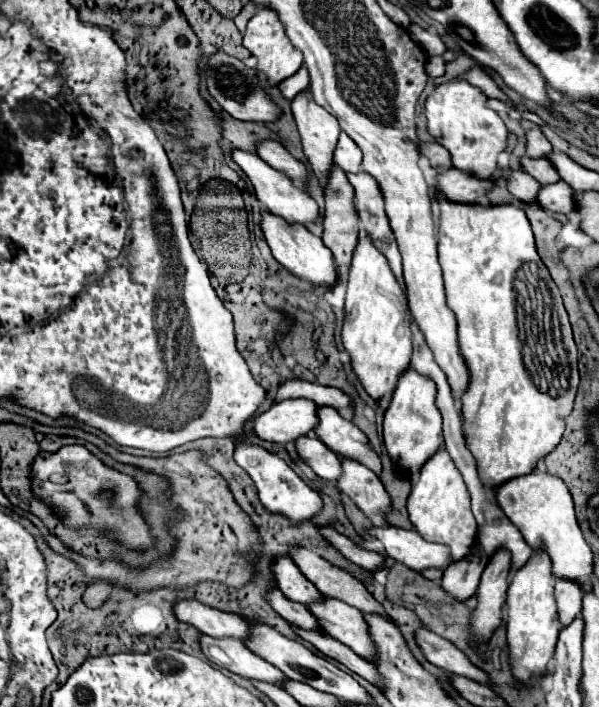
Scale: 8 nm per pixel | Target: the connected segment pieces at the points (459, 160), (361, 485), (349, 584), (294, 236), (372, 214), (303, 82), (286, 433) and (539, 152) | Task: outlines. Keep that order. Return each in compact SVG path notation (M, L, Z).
M454 78L434 88L434 92L426 98L424 114L428 120L428 134L442 144L452 158L452 166L476 178L490 180L496 166L496 156L506 148L506 126L494 110L486 108L486 96L470 86L462 78Z
M340 456L340 462L342 478L334 482L336 488L342 494L350 496L366 516L384 520L384 516L390 512L390 498L378 476L370 468L362 466L358 460Z
M294 546L290 552L290 558L298 566L298 570L324 594L330 598L338 598L342 602L348 602L350 606L356 606L360 612L376 612L386 614L384 608L374 600L374 596L366 590L366 586L350 576L346 570L326 562L318 554L314 554L308 548Z
M262 212L262 222L260 228L264 232L264 238L272 250L272 256L284 266L288 268L292 274L296 274L298 278L310 282L310 284L326 284L332 288L334 284L334 276L336 276L336 268L334 268L334 258L332 252L324 246L322 238L314 236L306 226L302 224L290 224L284 218L278 218L270 212Z
M366 172L348 174L348 180L356 190L356 210L358 210L360 222L362 222L366 234L370 236L370 240L374 240L374 246L390 262L390 270L394 270L396 280L400 282L402 292L406 296L406 286L402 282L402 258L400 258L394 234L388 224L388 216L384 212L382 192L376 186L376 180Z
M300 68L294 76L282 80L278 88L280 88L280 92L282 92L282 96L286 100L292 100L296 94L308 90L308 70L306 68Z
M306 398L274 404L252 420L252 432L268 442L292 442L316 426L316 404Z
M530 128L526 132L526 150L530 158L542 158L552 150L552 144L546 140L540 128Z

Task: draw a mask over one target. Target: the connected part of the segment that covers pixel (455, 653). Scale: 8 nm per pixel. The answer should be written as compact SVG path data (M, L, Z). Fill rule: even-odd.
M420 628L416 634L416 644L420 646L424 658L438 666L438 668L444 668L452 674L458 674L458 676L466 676L466 678L472 678L476 682L488 682L488 676L486 672L478 670L476 666L472 666L472 662L448 640L444 640L442 636L426 630L426 628Z

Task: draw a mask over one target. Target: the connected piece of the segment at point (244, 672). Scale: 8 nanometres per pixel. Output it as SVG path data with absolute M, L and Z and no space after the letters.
M198 634L198 640L204 656L218 668L226 668L244 678L272 682L276 686L282 686L286 680L280 670L274 670L272 664L252 654L238 638L214 638L208 634Z

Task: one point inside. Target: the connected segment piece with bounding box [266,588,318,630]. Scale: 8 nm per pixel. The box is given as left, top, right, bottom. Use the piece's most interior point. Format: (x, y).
(293, 612)

